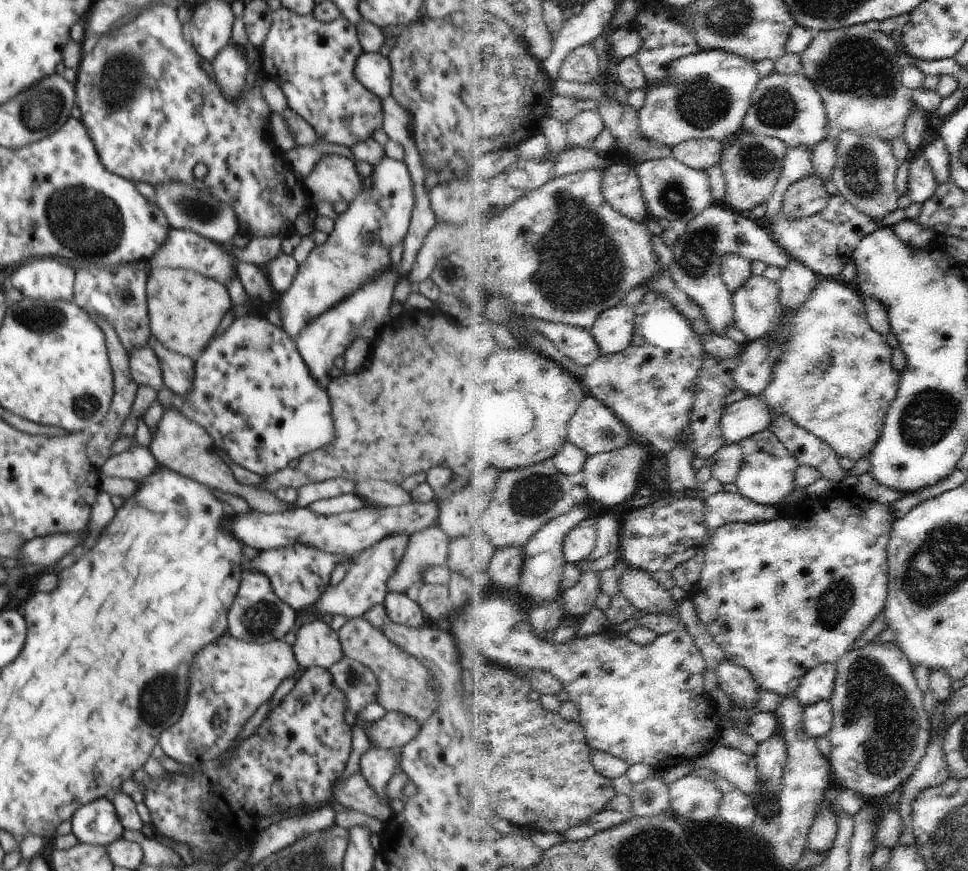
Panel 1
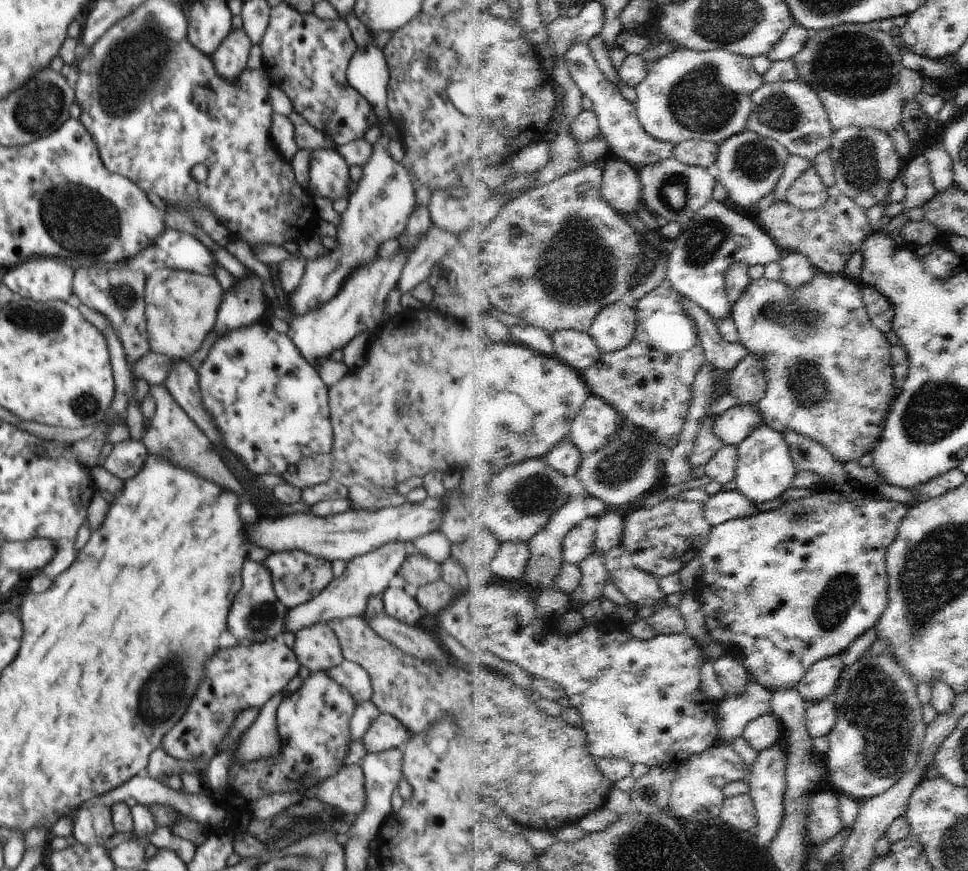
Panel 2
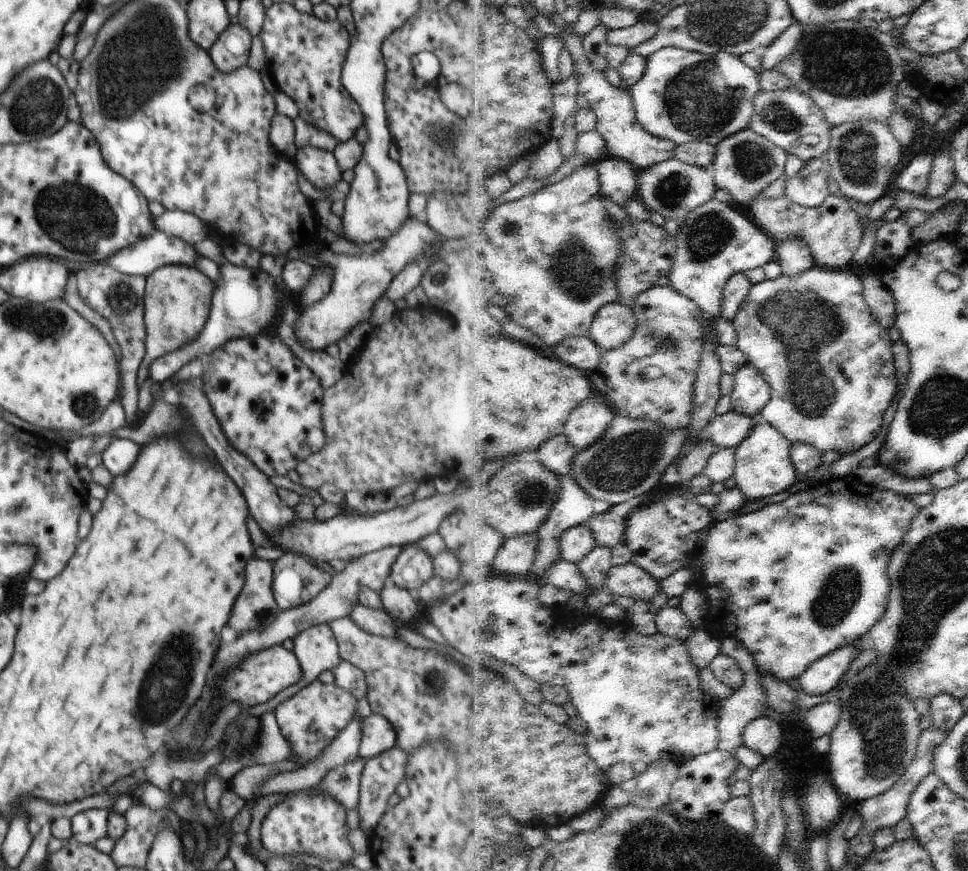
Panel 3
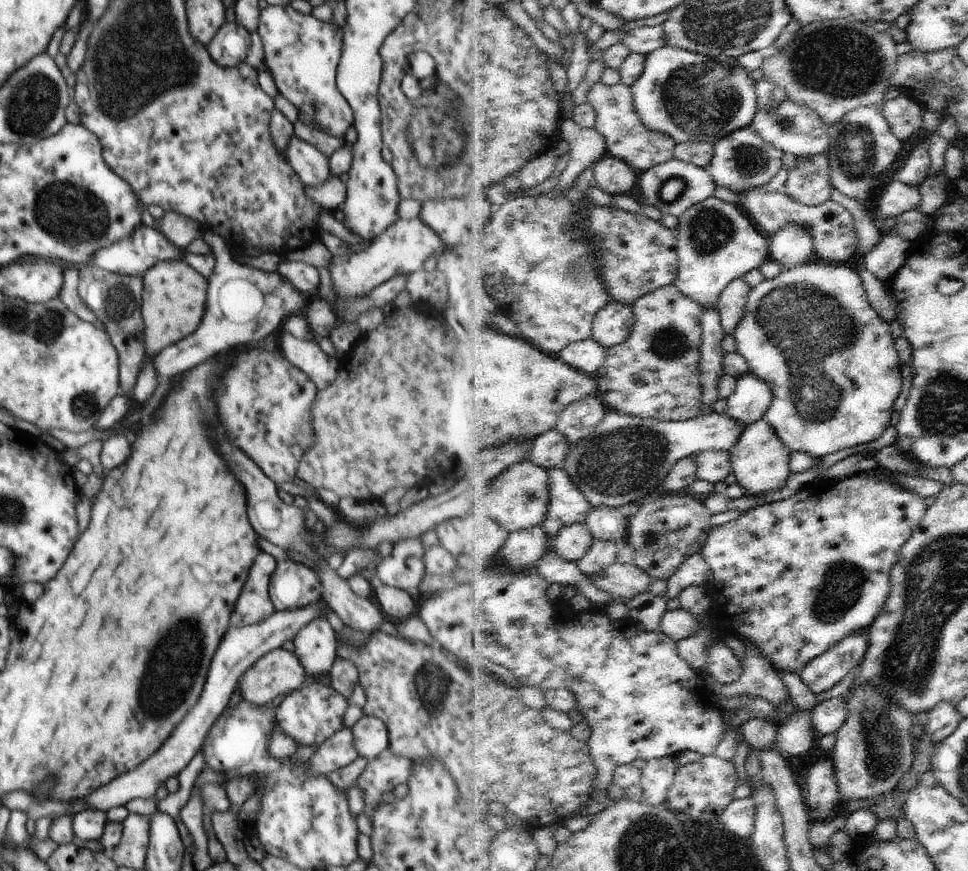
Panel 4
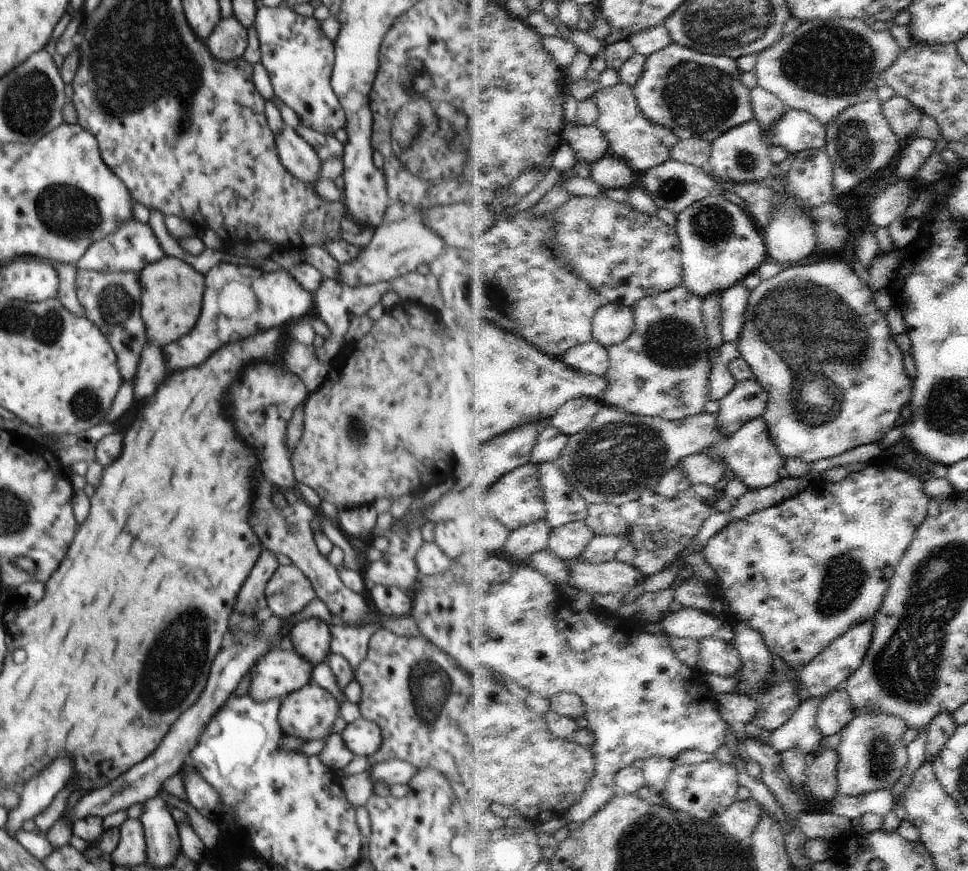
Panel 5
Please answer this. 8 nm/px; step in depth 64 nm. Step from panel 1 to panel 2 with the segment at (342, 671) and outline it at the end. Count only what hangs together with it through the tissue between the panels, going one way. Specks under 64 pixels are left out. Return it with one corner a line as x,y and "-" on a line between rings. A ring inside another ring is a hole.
344,659
342,664
334,666
327,674
342,688
345,688
354,702
370,701
372,698
372,682
370,676
360,664

